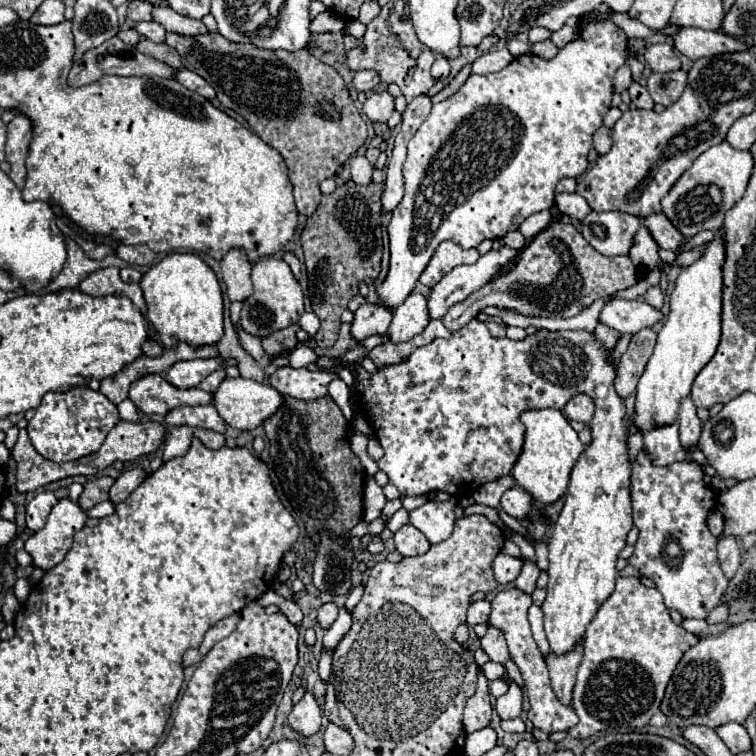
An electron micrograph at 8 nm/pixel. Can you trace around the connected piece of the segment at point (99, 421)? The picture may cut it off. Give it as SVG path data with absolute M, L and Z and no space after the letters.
M88 385L72 387L70 391L46 393L36 407L36 415L28 423L28 435L36 451L56 463L74 461L84 455L96 453L104 443L108 431L120 421L118 409L100 391L92 391Z

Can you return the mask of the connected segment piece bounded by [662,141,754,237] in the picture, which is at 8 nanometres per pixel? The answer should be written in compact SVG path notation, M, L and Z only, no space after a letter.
M726 141L706 149L662 199L664 215L674 223L674 227L684 237L692 237L706 229L714 229L714 231L720 229L724 221L724 213L736 201L742 199L748 179L752 175L752 167L754 167L754 161L750 151L734 149Z

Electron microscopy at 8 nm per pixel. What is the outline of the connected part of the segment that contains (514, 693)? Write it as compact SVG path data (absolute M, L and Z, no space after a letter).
M510 679L508 681L508 691L502 697L498 697L498 701L496 701L496 711L498 711L500 719L516 719L522 711L522 699L524 699L522 687L518 687Z

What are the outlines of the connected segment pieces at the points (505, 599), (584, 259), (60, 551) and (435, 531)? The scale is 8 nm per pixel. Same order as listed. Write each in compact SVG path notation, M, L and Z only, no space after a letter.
M508 589L508 591L498 591L492 599L492 615L490 615L490 625L498 627L504 631L506 641L508 641L508 649L510 649L510 657L516 661L516 665L522 671L524 677L524 687L528 691L528 699L530 699L530 711L528 711L528 719L534 723L536 729L544 731L544 733L554 733L554 731L568 731L578 723L578 717L574 713L572 707L566 707L558 701L558 697L554 695L552 687L550 687L550 679L548 679L548 669L546 663L532 639L532 631L530 631L530 623L528 623L528 607L532 605L530 595L522 593L520 589Z
M554 221L548 229L540 231L532 243L526 245L512 271L500 275L482 289L474 291L466 301L454 305L444 315L442 323L450 331L458 331L490 305L500 309L510 307L532 317L574 317L582 309L590 307L596 299L628 289L636 285L638 279L640 273L632 265L630 257L600 255L594 247L588 247L588 241L580 235L576 225Z
M68 497L60 499L44 525L44 529L36 531L24 545L24 549L32 555L34 567L44 571L56 567L72 547L72 537L80 531L88 521L86 511L72 503Z
M450 499L448 503L428 501L422 507L410 511L408 523L414 525L418 531L422 531L430 543L440 543L448 539L454 529L456 521L454 507L456 507L454 499Z

